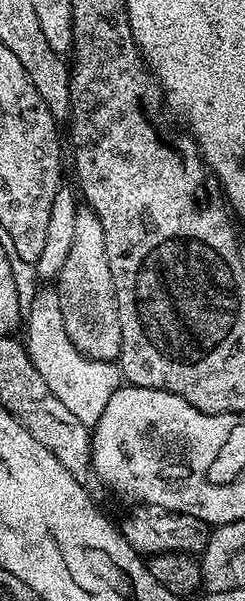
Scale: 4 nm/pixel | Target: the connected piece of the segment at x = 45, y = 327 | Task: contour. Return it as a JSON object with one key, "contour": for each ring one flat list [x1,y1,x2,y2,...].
{"contour":[[56,288,41,289,33,297,33,302,28,302,27,312,23,317,23,344,29,352,31,363,39,375,43,375,43,383,51,387,54,395,61,400,79,419,79,423,95,426,99,423,99,415,103,415,103,407,107,407,107,399,115,395,115,391,123,384,121,370,110,367,106,362,96,361,83,355,71,343,67,335,67,327,63,327,63,307,59,307,59,295]]}

